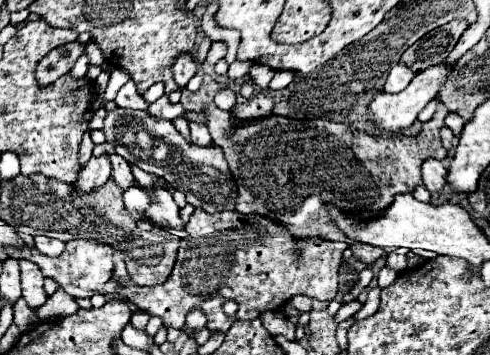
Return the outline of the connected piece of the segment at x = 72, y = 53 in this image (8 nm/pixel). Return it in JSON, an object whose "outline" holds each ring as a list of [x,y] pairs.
{"outline":[[[74,41],[74,43],[60,45],[60,47],[52,49],[48,55],[44,55],[36,67],[38,85],[46,87],[46,85],[54,83],[58,77],[66,75],[72,69],[72,65],[76,63],[76,59],[82,55],[82,51],[84,51],[84,45]]]}

